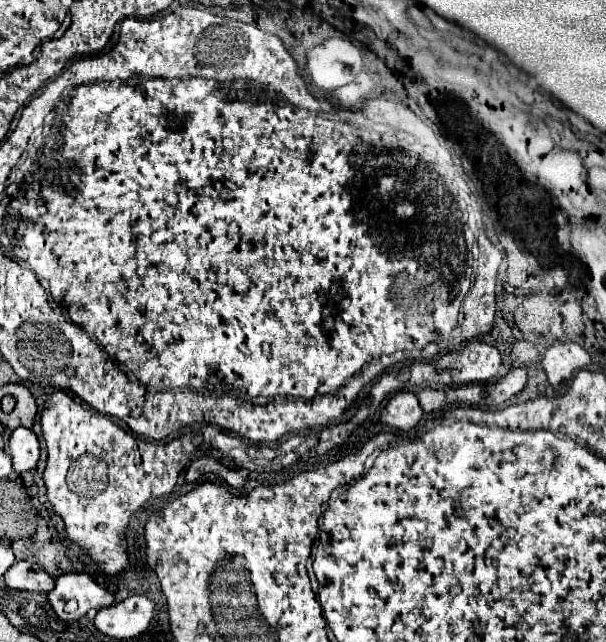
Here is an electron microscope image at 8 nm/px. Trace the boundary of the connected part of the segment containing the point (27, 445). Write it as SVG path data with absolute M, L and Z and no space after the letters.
M18 428L10 436L10 456L16 472L34 470L40 458L40 442L30 428Z

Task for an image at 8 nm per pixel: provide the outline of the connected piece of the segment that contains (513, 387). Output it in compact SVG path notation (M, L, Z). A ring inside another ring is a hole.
M522 366L510 370L502 380L498 380L496 384L486 386L486 394L490 398L492 404L504 404L510 398L518 396L526 386L526 370Z

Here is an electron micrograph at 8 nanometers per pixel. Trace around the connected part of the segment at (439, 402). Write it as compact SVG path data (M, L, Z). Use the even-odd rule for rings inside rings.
M426 388L418 394L418 400L420 400L420 406L426 414L430 412L436 412L440 408L446 408L446 394L442 390L432 390L432 388Z

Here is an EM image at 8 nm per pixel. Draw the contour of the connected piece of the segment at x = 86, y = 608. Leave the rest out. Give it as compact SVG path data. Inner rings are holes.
M70 572L56 578L54 590L48 592L48 602L62 622L74 622L86 616L90 610L110 606L114 596L88 574ZM70 602L74 604L72 608L68 608Z

